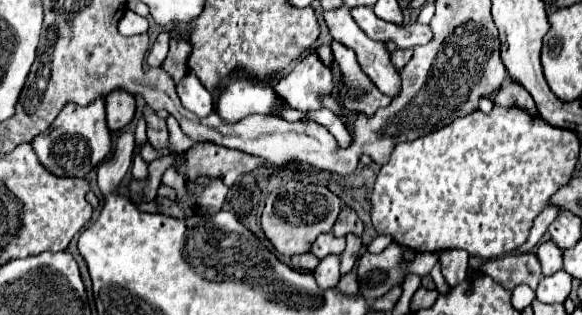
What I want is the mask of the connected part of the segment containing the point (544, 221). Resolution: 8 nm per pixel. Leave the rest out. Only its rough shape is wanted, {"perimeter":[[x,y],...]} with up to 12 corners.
{"perimeter":[[549,205],[537,215],[525,247],[531,251],[547,227],[557,219],[561,207]]}

